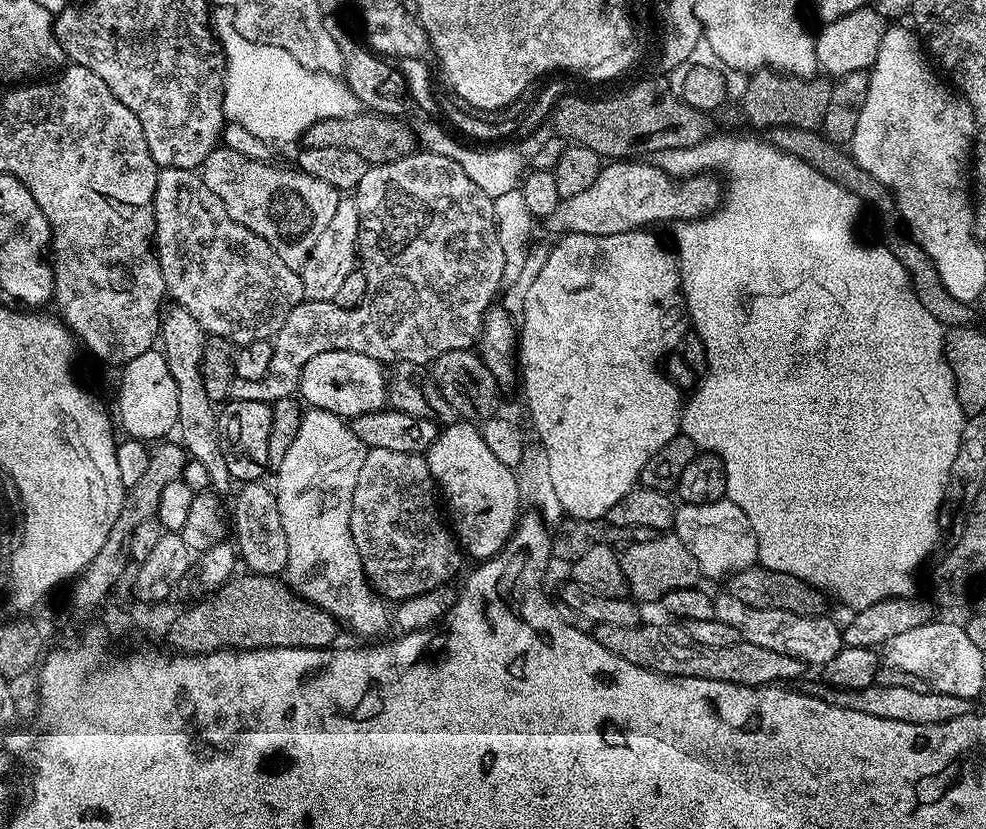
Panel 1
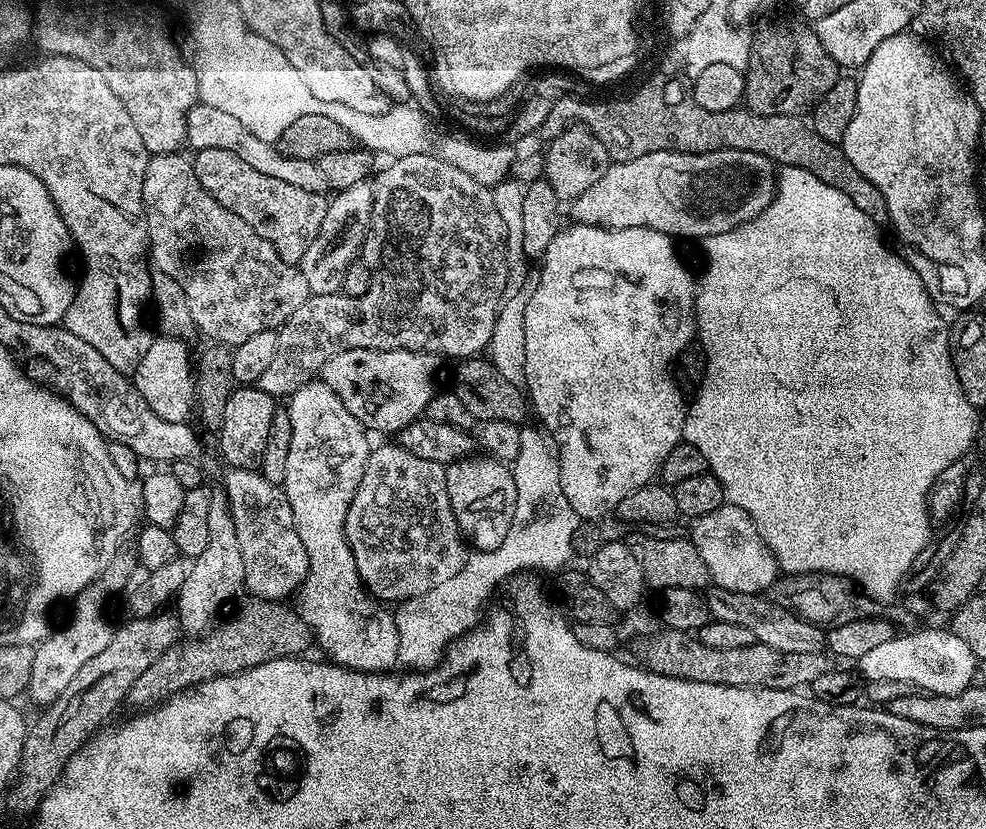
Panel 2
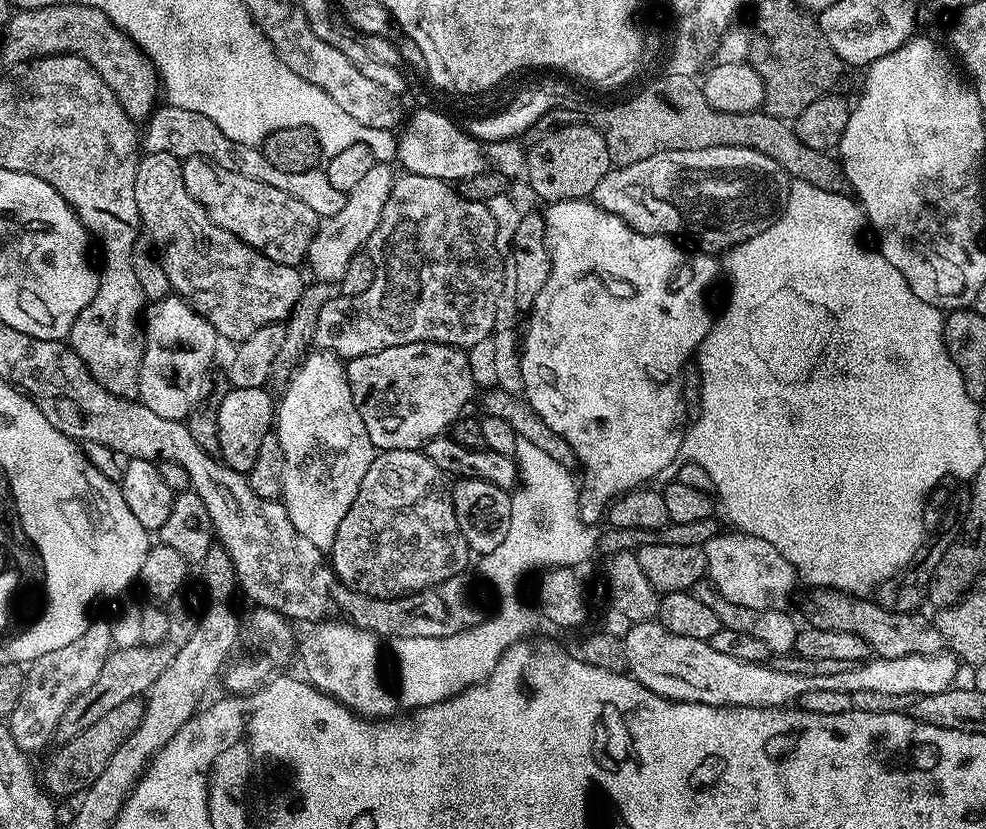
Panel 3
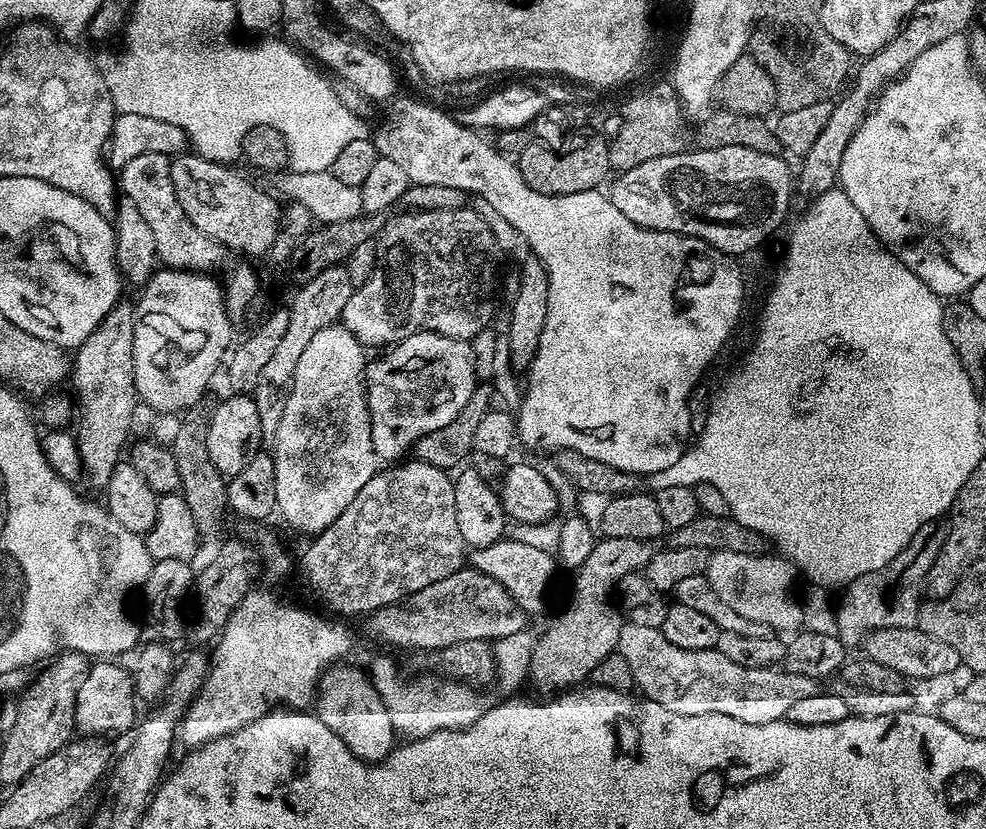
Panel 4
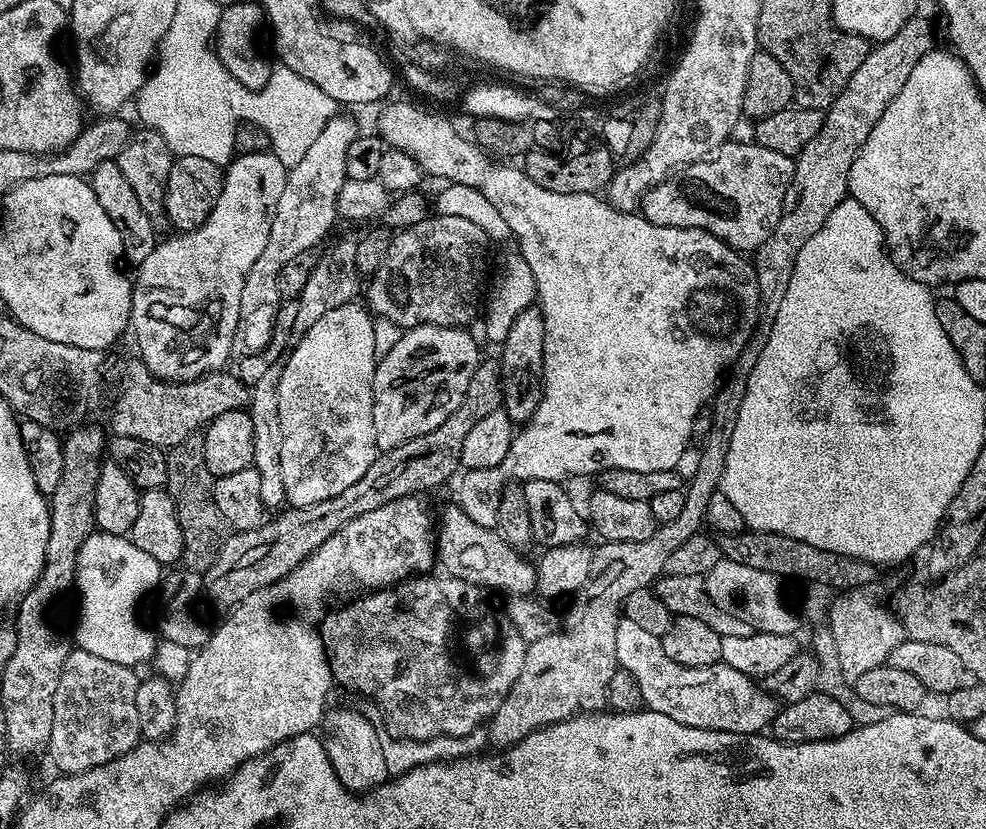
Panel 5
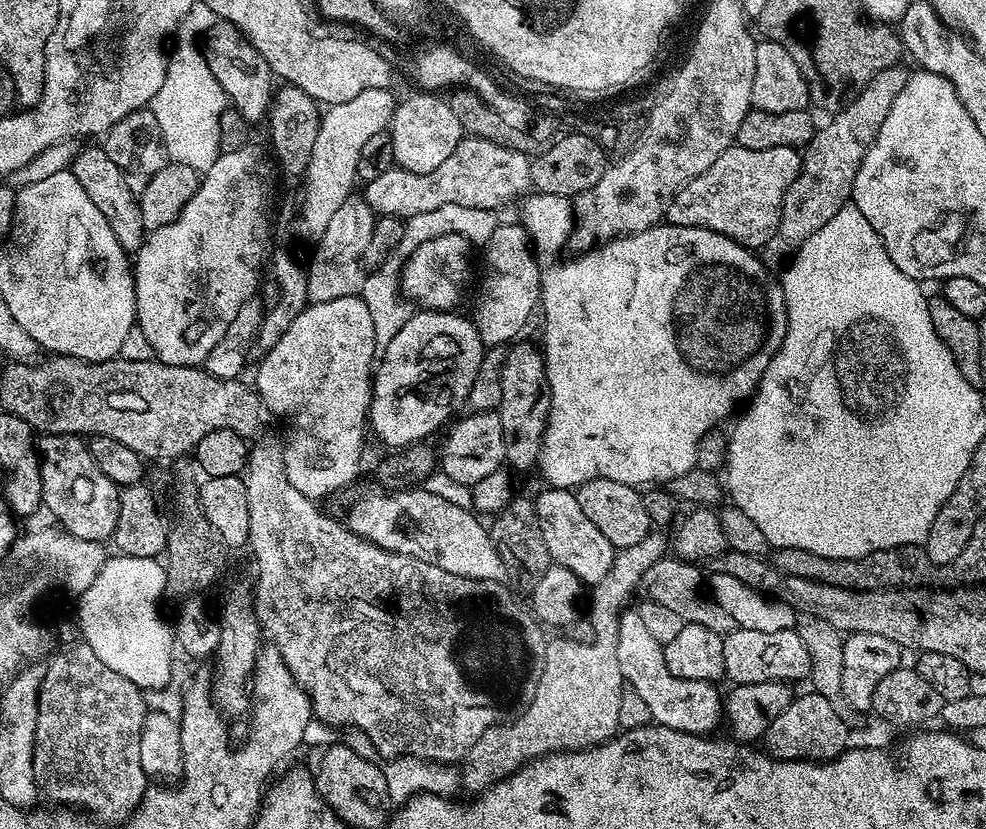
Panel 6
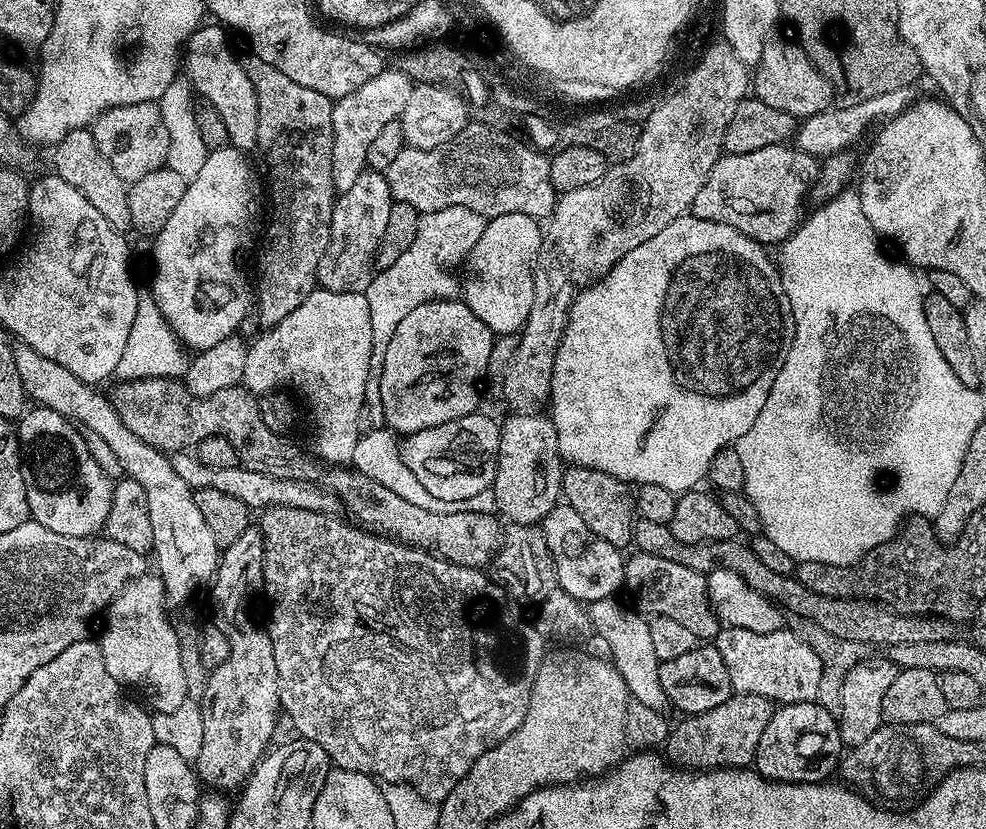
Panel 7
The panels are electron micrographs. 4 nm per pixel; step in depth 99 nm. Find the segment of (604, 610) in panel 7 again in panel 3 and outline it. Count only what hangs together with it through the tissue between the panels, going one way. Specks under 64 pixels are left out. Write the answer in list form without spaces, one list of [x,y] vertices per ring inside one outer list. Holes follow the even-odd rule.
[[[642,620],[633,623],[629,628],[632,629],[626,634],[623,633],[622,639],[629,663],[627,671],[632,679],[637,680],[642,686],[646,686],[646,690],[654,690],[654,694],[678,702],[694,702],[715,708],[783,708],[799,701],[800,696],[810,690],[842,690],[851,693],[858,690],[879,690],[882,694],[925,696],[926,694],[945,692],[946,689],[957,683],[956,664],[958,665],[958,660],[948,650],[940,652],[937,656],[927,656],[926,654],[910,654],[906,658],[876,656],[849,666],[846,670],[842,670],[842,674],[816,676],[784,672],[779,666],[768,668],[767,663],[738,662],[738,658],[729,658],[727,654],[721,654],[718,650],[714,650],[714,646],[710,646],[707,640],[682,638],[682,634],[674,634],[670,630],[666,630],[656,620]]]

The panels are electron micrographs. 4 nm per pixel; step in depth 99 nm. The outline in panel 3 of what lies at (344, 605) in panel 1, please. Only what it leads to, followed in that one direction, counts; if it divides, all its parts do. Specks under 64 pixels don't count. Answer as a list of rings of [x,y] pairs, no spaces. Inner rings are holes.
[[[312,350],[301,359],[298,367],[283,385],[284,393],[278,396],[274,431],[282,446],[282,503],[294,522],[294,530],[321,550],[331,549],[338,525],[346,518],[346,510],[354,506],[362,478],[370,470],[370,462],[376,457],[377,449],[362,426],[362,418],[350,398],[348,370],[345,361],[333,352]],[[331,618],[313,623],[308,633],[302,636],[298,644],[298,660],[304,667],[303,675],[308,683],[313,684],[317,690],[335,698],[340,704],[344,704],[361,718],[371,721],[388,718],[398,708],[398,700],[393,689],[384,685],[384,676],[380,673],[380,644],[377,635],[366,629],[358,628],[347,619]]]

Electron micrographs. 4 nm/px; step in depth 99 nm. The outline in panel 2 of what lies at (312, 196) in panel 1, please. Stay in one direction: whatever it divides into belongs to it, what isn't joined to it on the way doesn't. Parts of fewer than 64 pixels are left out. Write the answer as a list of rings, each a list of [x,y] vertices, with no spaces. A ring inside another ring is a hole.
[[[199,150],[191,157],[192,169],[205,190],[228,212],[234,213],[254,234],[258,234],[288,264],[299,265],[306,246],[314,242],[322,218],[326,218],[328,200],[321,193],[298,190],[282,178],[270,178],[242,162],[230,150]]]

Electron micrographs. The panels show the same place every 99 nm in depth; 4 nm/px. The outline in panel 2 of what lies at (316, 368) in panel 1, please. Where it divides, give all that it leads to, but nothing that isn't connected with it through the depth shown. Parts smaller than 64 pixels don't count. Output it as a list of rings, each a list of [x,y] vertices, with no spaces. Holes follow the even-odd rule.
[[[355,348],[334,354],[318,376],[324,379],[323,387],[334,390],[334,394],[342,398],[342,406],[346,406],[346,410],[350,410],[369,433],[398,434],[427,413],[428,404],[438,392],[436,364],[437,357],[429,356],[427,352]]]

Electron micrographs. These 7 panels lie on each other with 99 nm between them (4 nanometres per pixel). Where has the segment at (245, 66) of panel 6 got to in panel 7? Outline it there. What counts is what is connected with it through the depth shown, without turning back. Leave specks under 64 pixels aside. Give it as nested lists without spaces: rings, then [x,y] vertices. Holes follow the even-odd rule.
[[[201,23],[188,37],[182,68],[188,71],[186,79],[195,95],[211,103],[222,116],[229,135],[229,145],[248,154],[258,142],[258,94],[254,94],[254,82],[250,82],[241,57],[236,57],[228,45],[229,33],[219,23],[211,23]]]

